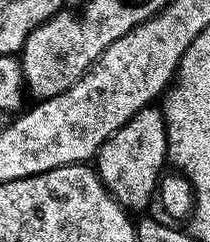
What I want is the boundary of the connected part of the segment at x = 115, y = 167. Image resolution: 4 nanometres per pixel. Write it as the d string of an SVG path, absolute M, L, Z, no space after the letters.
M150 106L139 110L139 114L132 116L119 130L115 130L115 134L111 134L111 138L107 138L96 154L95 167L105 189L122 207L130 213L141 214L148 209L145 207L152 202L153 196L155 200L168 158L165 113L160 107Z

